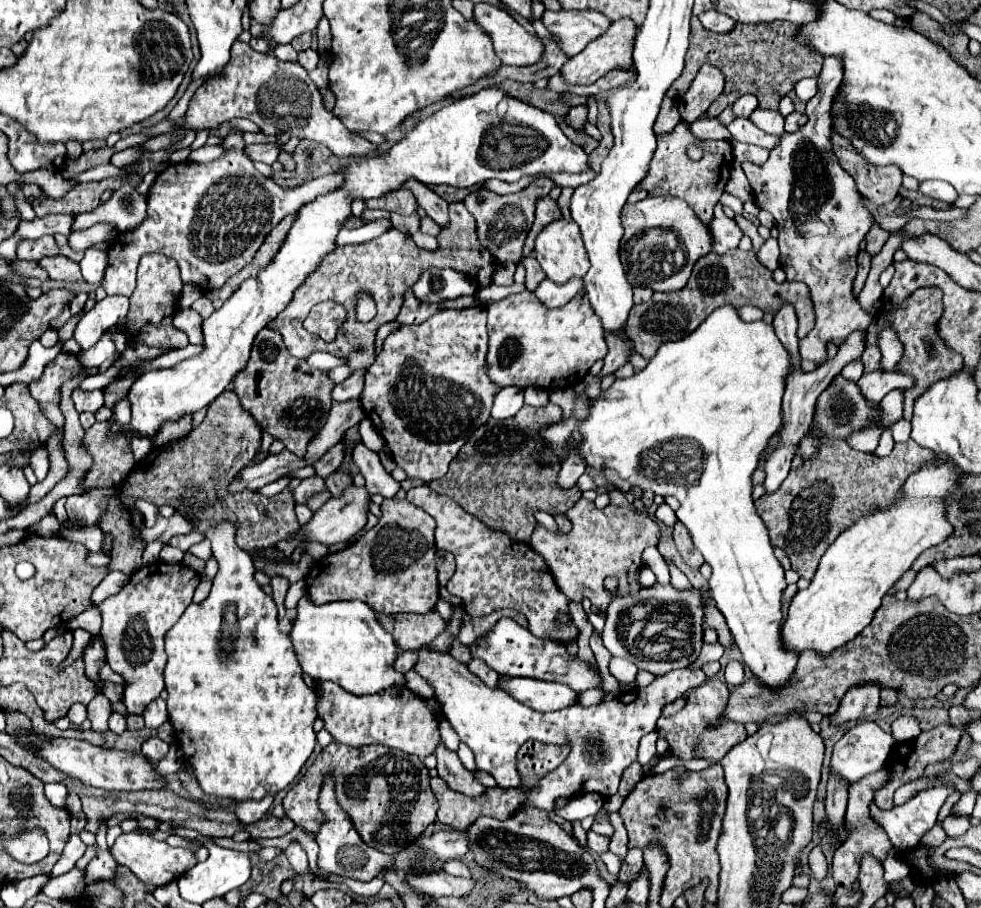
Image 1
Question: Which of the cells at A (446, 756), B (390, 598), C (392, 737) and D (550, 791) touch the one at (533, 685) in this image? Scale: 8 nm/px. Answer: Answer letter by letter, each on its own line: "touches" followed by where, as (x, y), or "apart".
A: apart
B: apart
C: apart
D: touches (529, 706)

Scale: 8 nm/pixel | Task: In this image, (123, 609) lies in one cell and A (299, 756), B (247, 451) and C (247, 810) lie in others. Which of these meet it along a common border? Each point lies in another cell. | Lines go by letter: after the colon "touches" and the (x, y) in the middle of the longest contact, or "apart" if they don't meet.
A: touches (163, 644)
B: touches (136, 570)
C: apart

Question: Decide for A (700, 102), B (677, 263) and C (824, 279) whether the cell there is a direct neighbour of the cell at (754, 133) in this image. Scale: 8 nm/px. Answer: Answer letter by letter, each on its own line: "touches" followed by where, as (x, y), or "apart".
A: apart
B: apart
C: touches (775, 143)

